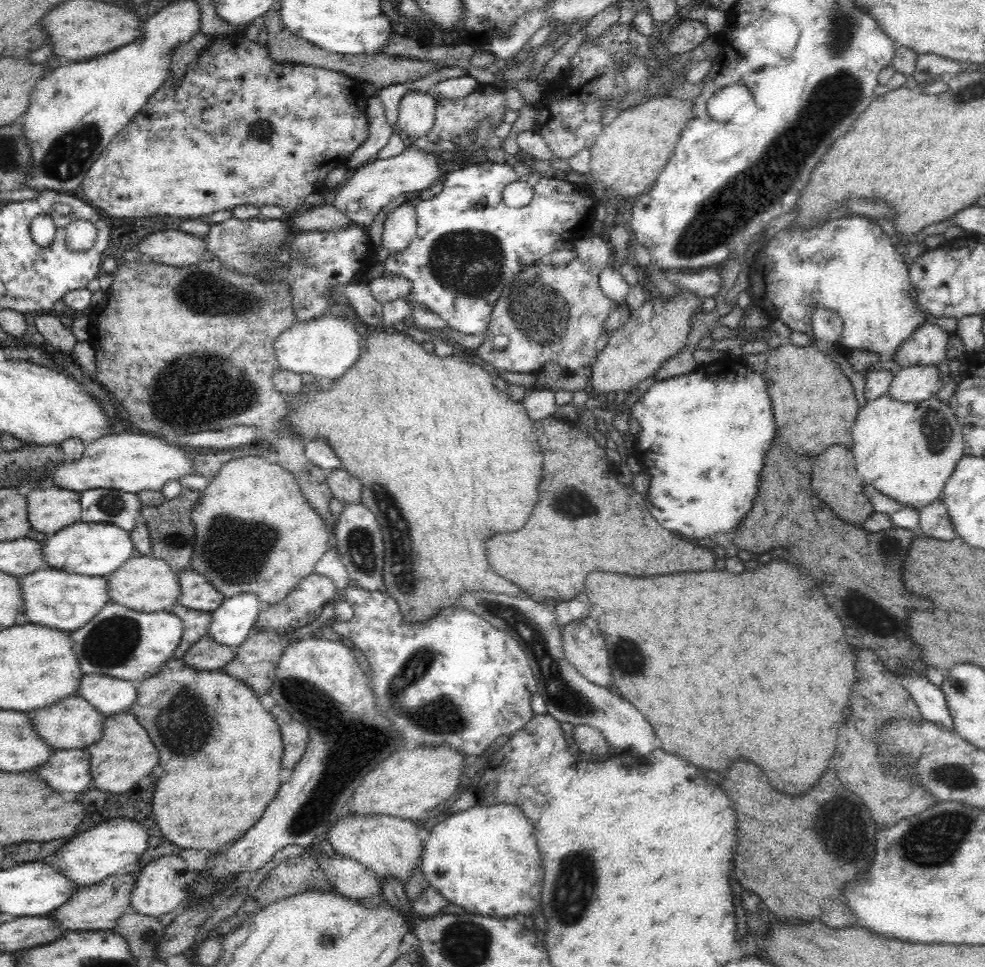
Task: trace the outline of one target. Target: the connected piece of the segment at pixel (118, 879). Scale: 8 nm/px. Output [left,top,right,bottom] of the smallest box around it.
[48,869,136,931]

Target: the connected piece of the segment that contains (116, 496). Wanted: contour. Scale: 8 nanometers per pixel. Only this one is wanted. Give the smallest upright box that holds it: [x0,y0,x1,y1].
[81,488,142,533]

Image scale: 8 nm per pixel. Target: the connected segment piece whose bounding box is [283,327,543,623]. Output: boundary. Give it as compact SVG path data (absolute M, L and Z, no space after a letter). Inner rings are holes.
M371 328L366 336L366 344L361 348L358 360L335 383L330 384L326 391L320 387L323 381L315 378L315 381L306 383L301 391L292 394L288 400L287 415L283 418L285 430L289 434L302 438L304 441L318 440L321 438L332 448L336 456L341 460L342 466L352 476L362 483L361 503L369 508L377 519L383 544L385 547L383 585L388 595L396 599L402 619L410 622L420 622L436 614L438 610L446 606L454 606L456 598L463 592L492 592L506 593L514 597L526 596L520 588L516 588L512 582L506 582L498 574L492 572L492 568L486 562L484 552L484 540L490 534L496 532L514 532L522 528L538 502L536 488L540 482L540 472L543 466L543 450L537 441L533 431L533 421L527 415L523 401L514 401L506 393L500 393L498 387L492 381L492 375L480 365L462 361L458 353L447 357L436 355L430 348L431 336L423 334L411 336L409 330L397 331L390 328Z

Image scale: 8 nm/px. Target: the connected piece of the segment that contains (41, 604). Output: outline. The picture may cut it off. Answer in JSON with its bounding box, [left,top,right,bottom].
[20,568,110,633]

